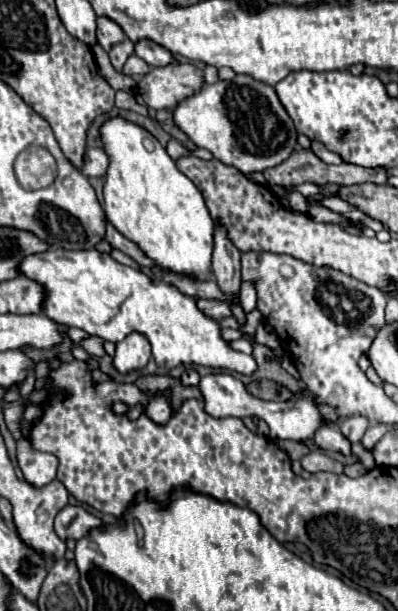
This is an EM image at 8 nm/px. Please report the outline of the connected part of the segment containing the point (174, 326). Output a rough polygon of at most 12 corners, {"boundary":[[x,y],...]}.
{"boundary":[[99,250],[21,272],[43,314],[101,340],[143,334],[159,368],[251,376],[193,296]]}

